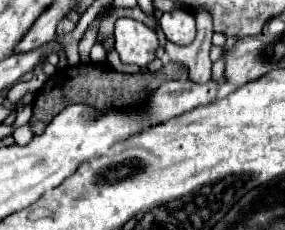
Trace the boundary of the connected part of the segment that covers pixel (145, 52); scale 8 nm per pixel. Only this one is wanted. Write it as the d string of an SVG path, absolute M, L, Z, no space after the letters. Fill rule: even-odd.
M132 18L116 20L116 52L124 64L136 64L140 68L148 66L154 60L156 48L160 46L158 36L146 24Z

